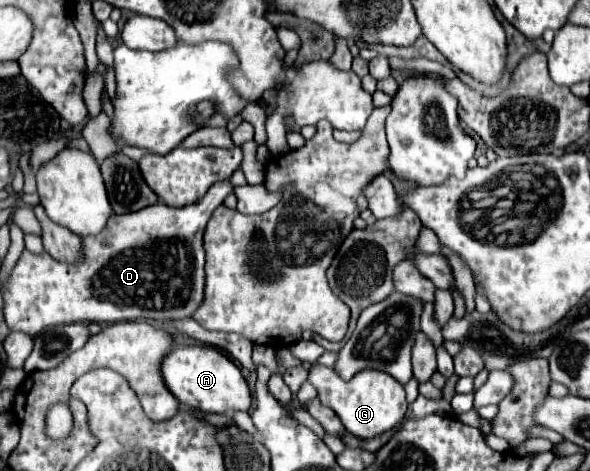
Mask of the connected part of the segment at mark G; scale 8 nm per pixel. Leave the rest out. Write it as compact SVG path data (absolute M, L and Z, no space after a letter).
M311 364L307 380L317 388L319 400L325 406L329 406L341 418L347 432L351 432L357 438L373 438L391 430L401 422L401 418L407 412L403 386L395 382L395 378L391 378L389 374L383 374L381 370L361 370L359 374L355 374L355 378L343 380L335 372L335 368Z

